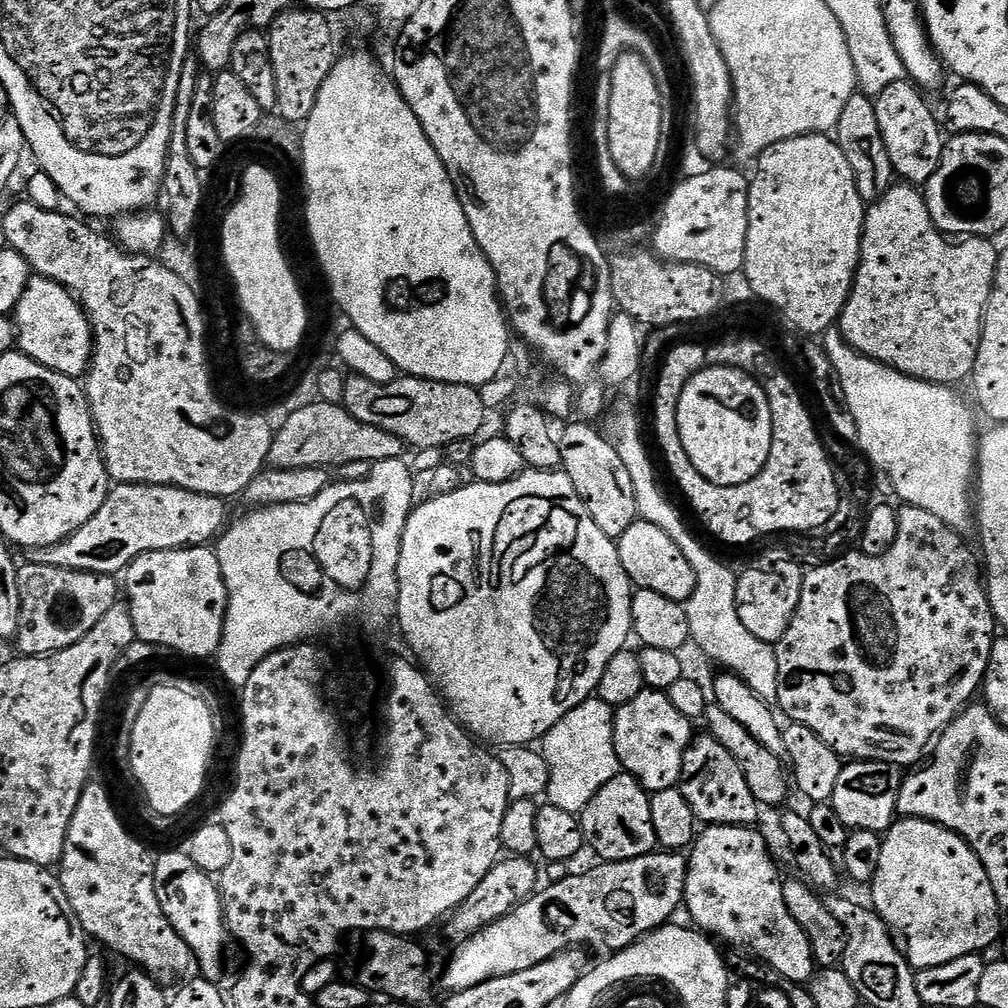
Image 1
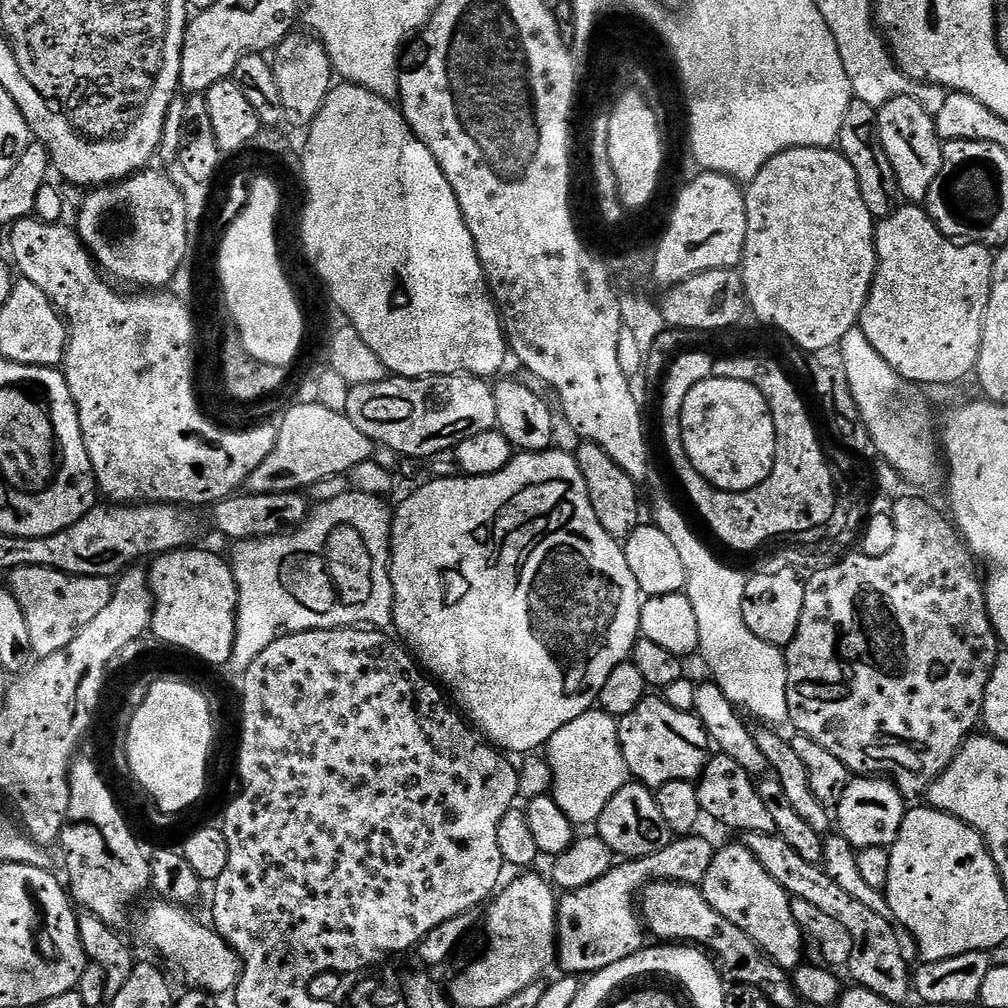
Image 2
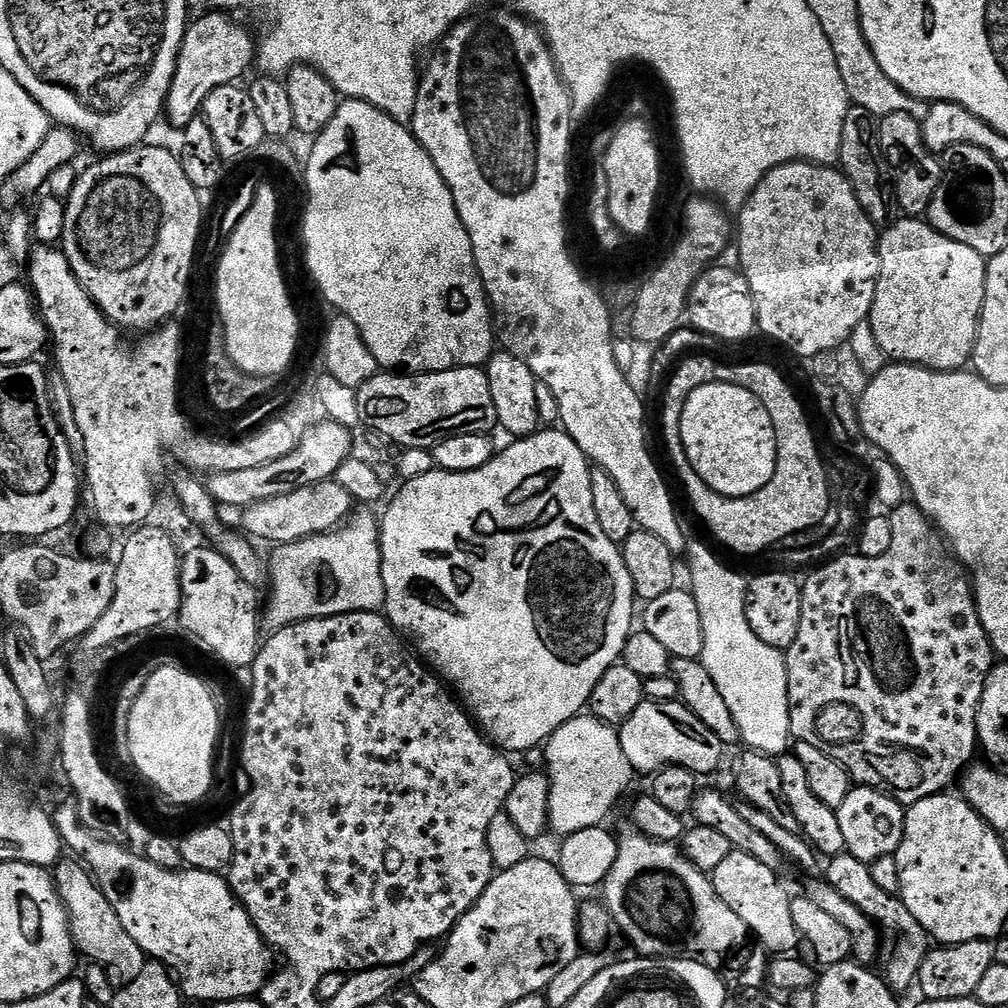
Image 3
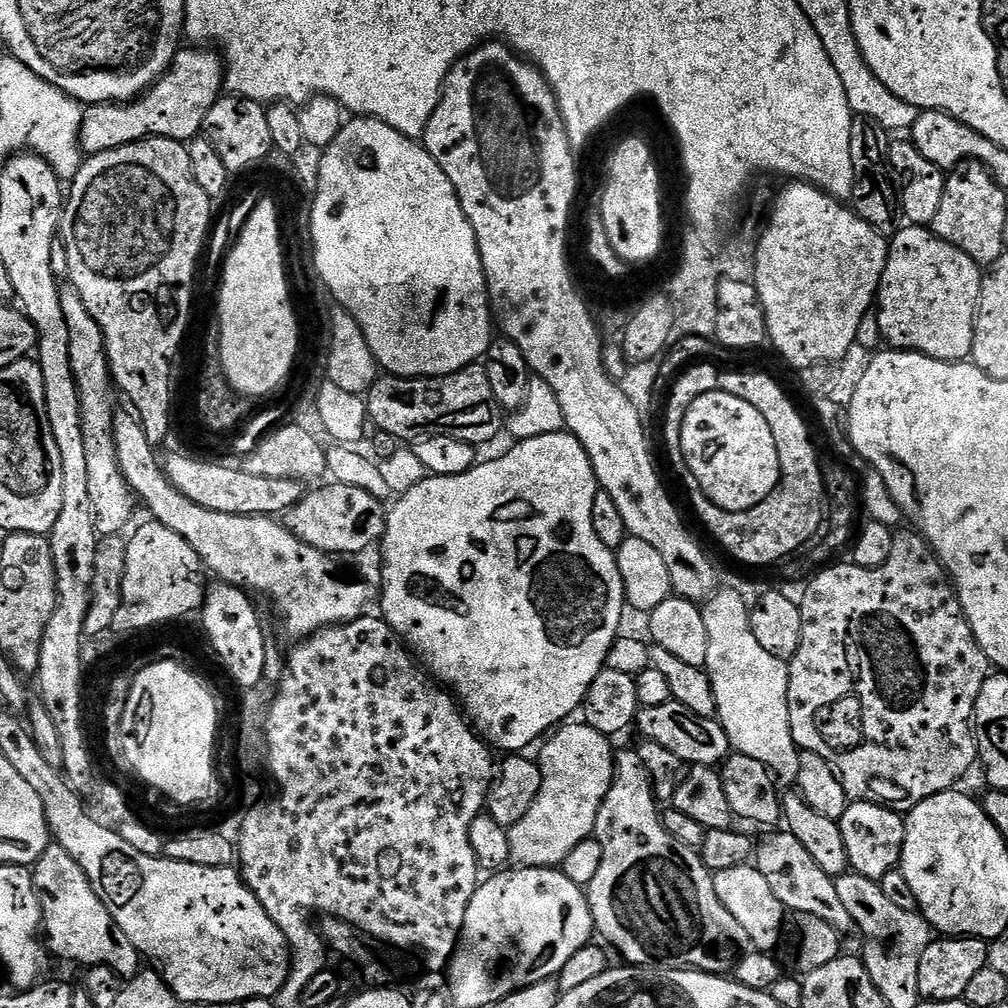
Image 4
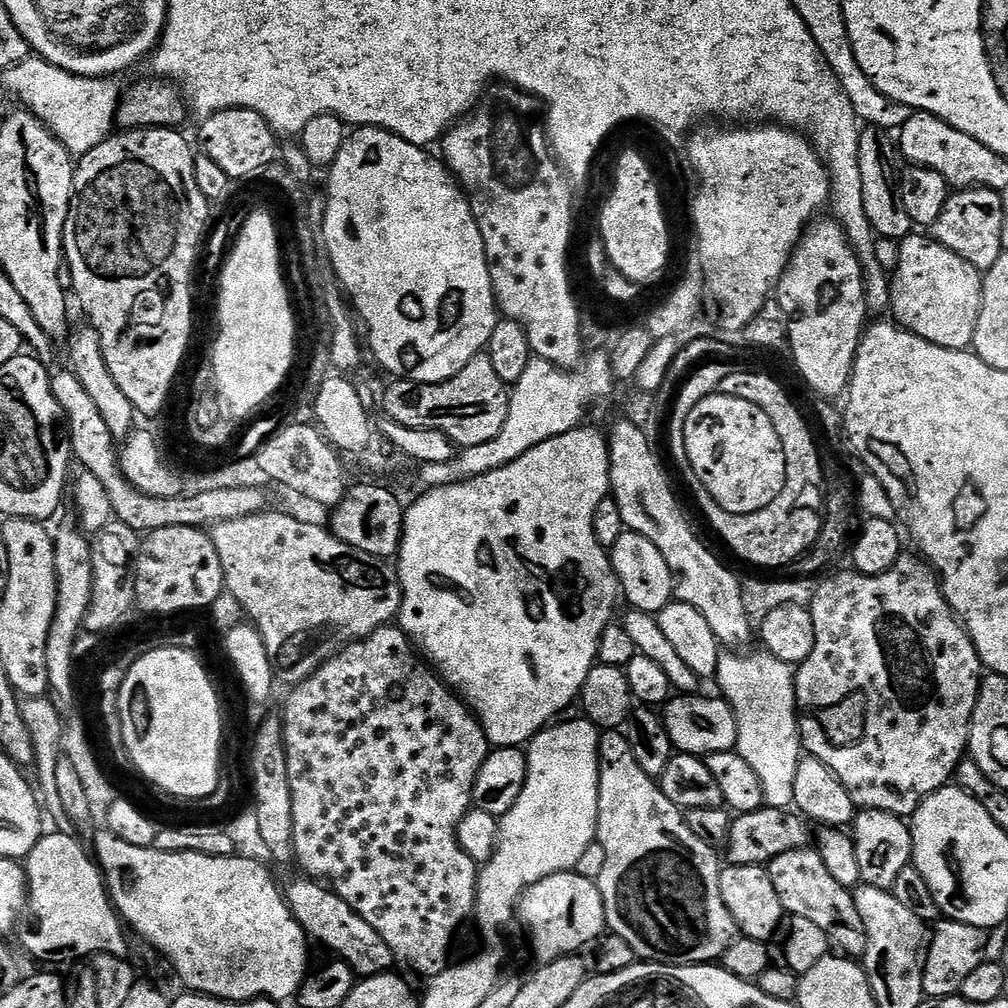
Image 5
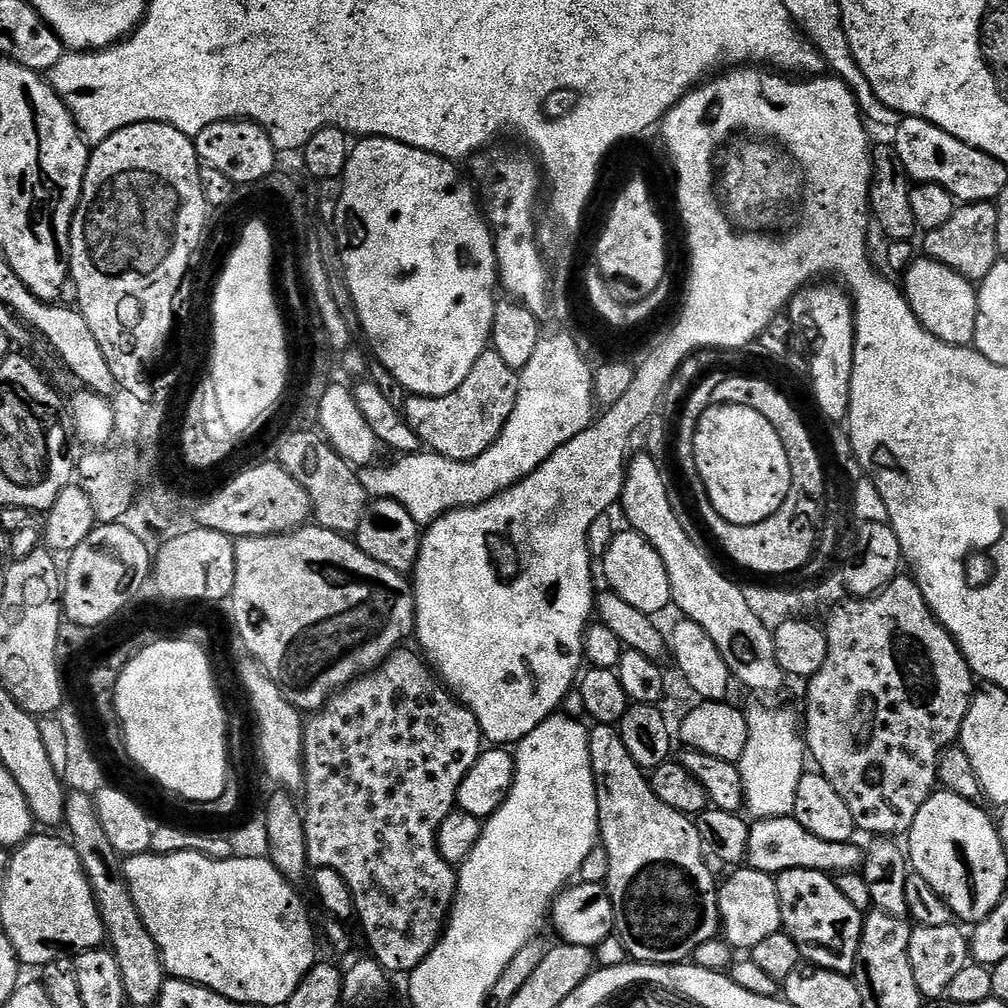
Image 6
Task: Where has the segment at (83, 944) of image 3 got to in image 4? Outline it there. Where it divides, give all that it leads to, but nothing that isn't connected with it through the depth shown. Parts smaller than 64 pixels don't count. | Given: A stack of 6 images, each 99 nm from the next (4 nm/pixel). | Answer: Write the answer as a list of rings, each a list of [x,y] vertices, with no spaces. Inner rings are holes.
[[[55,842],[49,843],[48,849],[35,862],[34,879],[36,891],[40,894],[40,906],[44,910],[42,928],[46,933],[46,948],[49,953],[57,952],[62,959],[77,960],[78,963],[84,964],[83,966],[105,964],[107,968],[114,969],[124,982],[134,979],[140,973],[142,970],[140,951],[133,946],[130,938],[126,938],[126,934],[122,934],[122,930],[114,922],[110,910],[102,902],[102,898],[98,898],[90,878],[82,870],[82,866],[62,845]]]

